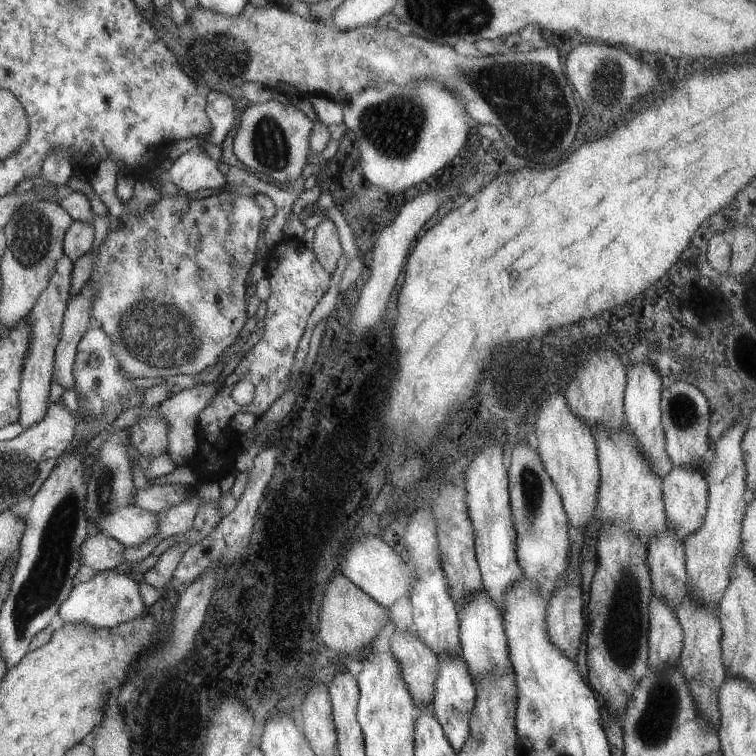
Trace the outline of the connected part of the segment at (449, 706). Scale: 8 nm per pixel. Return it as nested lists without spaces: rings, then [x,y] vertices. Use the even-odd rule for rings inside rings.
[[[449,653],[439,658],[439,674],[435,681],[435,692],[431,704],[435,716],[456,753],[459,753],[469,736],[469,723],[477,696],[474,679],[462,654]]]

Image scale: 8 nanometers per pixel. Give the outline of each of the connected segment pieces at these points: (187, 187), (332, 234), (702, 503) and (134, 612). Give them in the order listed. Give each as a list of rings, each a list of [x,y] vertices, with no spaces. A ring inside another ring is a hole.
[[[193,148],[171,162],[166,177],[188,196],[201,189],[225,188],[227,179],[220,171],[220,160],[216,162],[209,154]]]
[[[326,216],[315,231],[313,252],[322,268],[331,276],[336,270],[338,259],[343,254],[337,225]]]
[[[674,466],[673,470],[663,480],[663,502],[667,515],[667,526],[683,541],[702,527],[707,514],[709,487],[706,472],[698,467]]]
[[[106,570],[99,574],[99,572],[88,582],[80,584],[73,588],[68,596],[68,599],[60,606],[59,618],[66,623],[76,623],[87,625],[96,629],[106,629],[114,627],[127,621],[133,620],[138,616],[142,616],[145,610],[142,596],[140,596],[139,584],[132,580],[130,576],[124,574],[116,574],[113,570]]]

